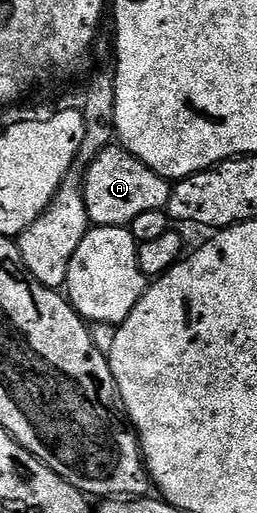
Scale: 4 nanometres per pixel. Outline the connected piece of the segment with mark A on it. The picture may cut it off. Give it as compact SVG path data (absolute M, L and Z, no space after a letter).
M111 145L85 168L82 192L94 227L124 227L140 217L140 213L169 208L171 186L171 180L148 169L131 151L121 145Z

